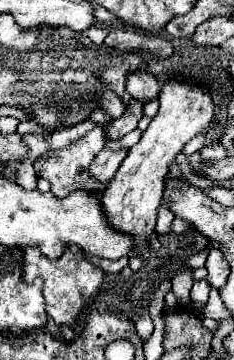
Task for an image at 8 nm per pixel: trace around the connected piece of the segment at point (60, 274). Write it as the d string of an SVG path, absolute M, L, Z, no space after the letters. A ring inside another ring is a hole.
M67 245L59 259L47 259L35 247L23 247L23 281L31 283L37 277L43 279L43 297L45 297L45 305L47 305L45 307L47 315L59 327L61 325L73 327L77 315L83 309L87 309L87 303L91 301L91 297L95 297L99 293L99 289L103 287L107 273L101 271L99 267L91 265L77 245Z

